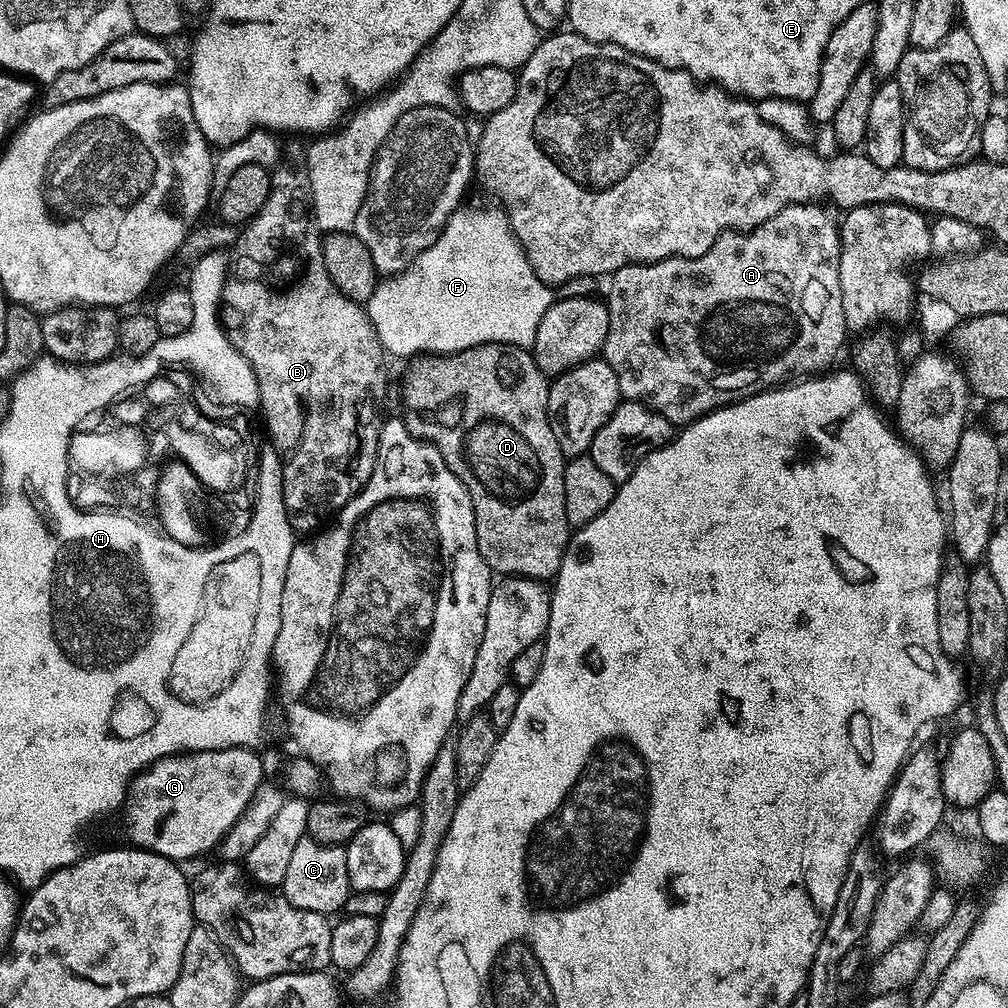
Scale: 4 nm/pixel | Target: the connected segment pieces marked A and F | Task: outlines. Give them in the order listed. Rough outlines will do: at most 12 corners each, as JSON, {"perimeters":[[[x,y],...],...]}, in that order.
{"perimeters":[[[792,204],[611,273],[602,359],[687,426],[844,344],[840,229]],[[499,207],[377,283],[389,357],[531,349],[553,289]]]}

